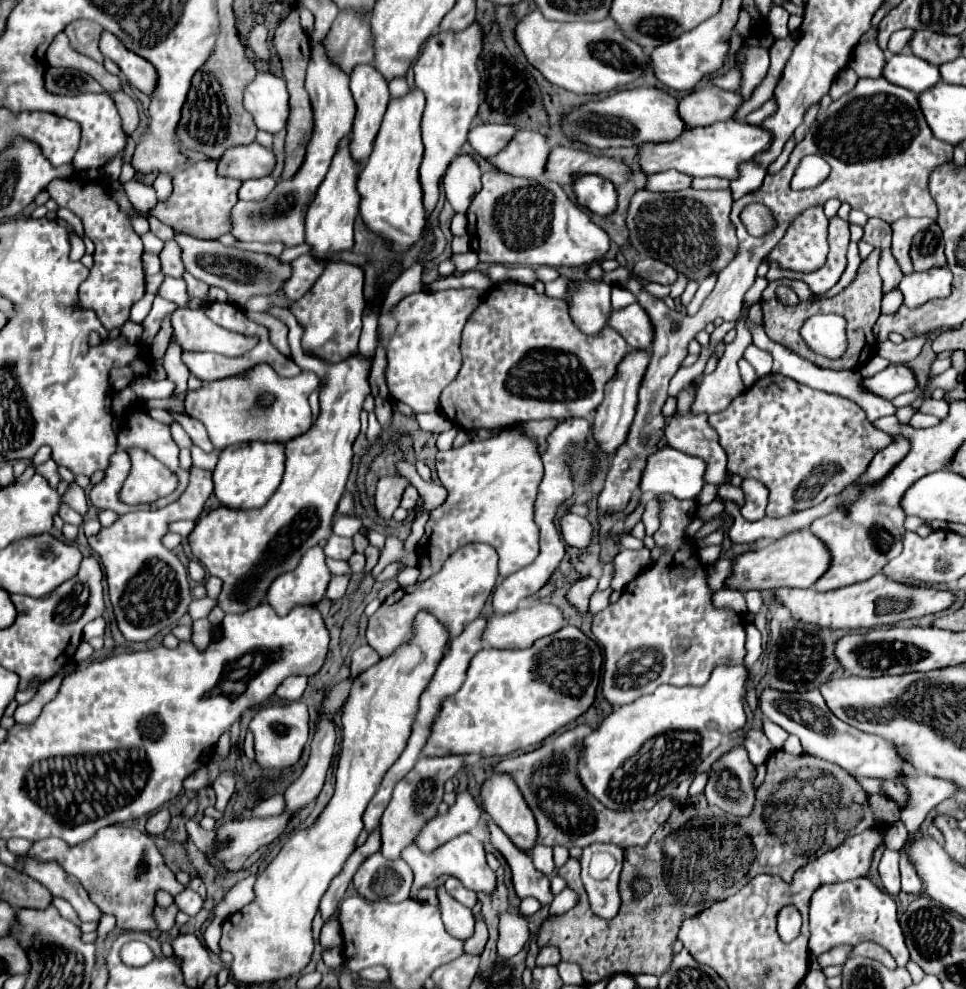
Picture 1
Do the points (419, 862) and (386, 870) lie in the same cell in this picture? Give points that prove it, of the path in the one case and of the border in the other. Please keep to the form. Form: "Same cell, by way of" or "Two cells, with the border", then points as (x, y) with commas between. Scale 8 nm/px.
Two cells, with the border (401, 858), (403, 858), (407, 862), (407, 865), (411, 868), (411, 871), (413, 872), (413, 882), (410, 890), (410, 898)

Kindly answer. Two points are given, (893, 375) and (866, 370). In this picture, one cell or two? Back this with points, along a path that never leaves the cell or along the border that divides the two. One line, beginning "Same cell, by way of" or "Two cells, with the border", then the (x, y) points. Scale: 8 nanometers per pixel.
Two cells, with the border (863, 378), (872, 377), (873, 375), (876, 375), (877, 373), (883, 371), (883, 369), (887, 369), (887, 367), (889, 367), (889, 365), (891, 364)

